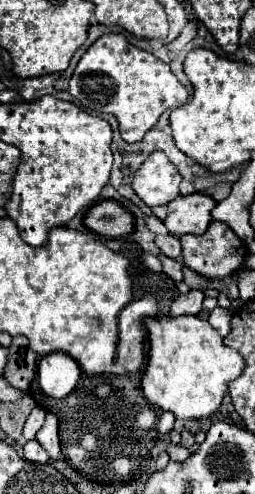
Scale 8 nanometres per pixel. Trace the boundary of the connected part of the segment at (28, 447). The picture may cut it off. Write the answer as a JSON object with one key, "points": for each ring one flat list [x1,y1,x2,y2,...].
{"points":[[31,439,23,445,23,455,25,455,25,459,29,459,33,463,47,463,49,461,47,451,41,447,41,443,37,443,37,439]]}

